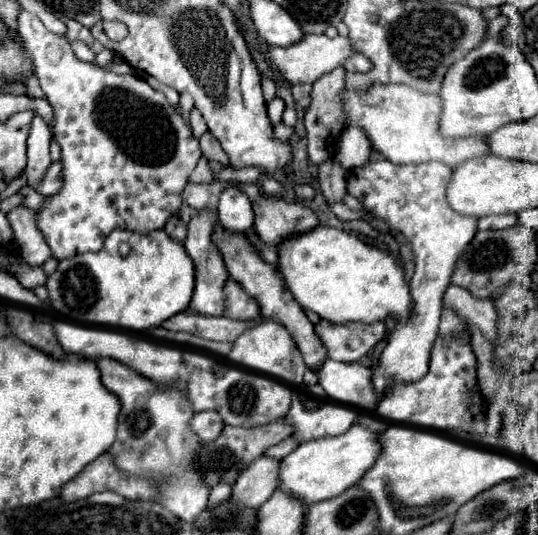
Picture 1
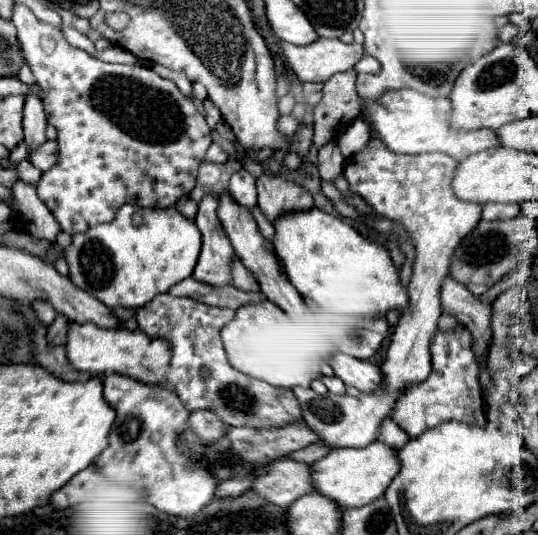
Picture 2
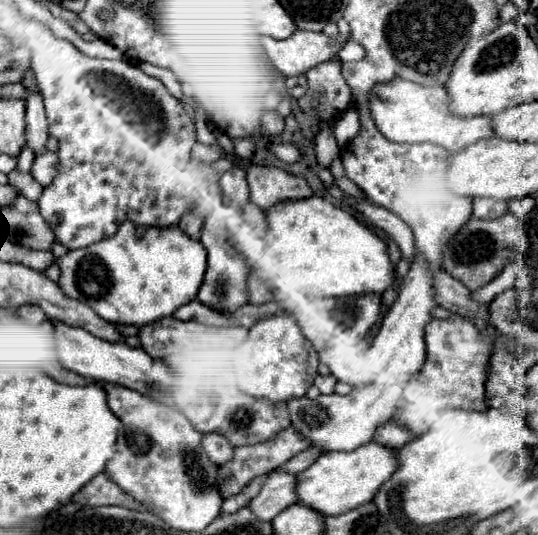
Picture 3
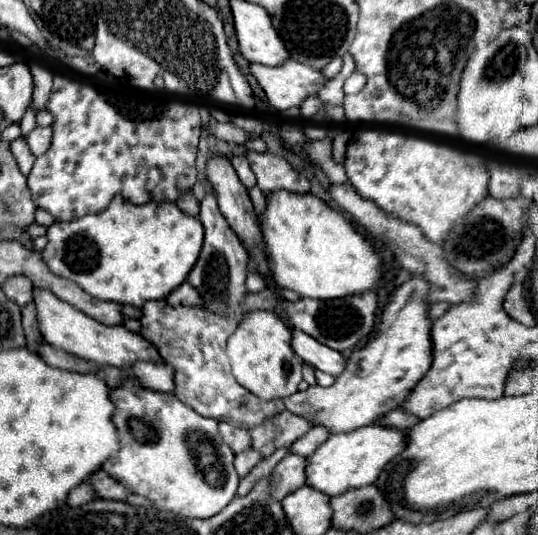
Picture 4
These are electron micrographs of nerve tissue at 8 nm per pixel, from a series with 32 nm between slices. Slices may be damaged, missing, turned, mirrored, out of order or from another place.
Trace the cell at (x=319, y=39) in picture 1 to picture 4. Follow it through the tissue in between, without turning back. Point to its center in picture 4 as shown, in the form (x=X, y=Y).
(x=287, y=86)

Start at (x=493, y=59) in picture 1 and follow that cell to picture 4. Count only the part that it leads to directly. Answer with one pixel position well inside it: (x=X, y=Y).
(x=504, y=83)

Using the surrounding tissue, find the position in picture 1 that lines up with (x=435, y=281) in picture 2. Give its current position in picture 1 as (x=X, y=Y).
(x=435, y=285)

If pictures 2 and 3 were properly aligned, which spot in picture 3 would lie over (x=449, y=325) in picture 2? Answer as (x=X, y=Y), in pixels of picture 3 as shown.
(x=449, y=317)

